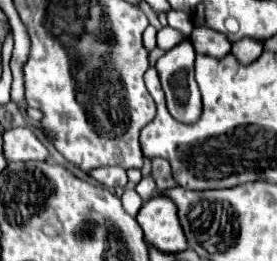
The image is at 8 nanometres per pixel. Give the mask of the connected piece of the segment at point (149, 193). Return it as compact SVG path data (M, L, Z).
M147 176L147 178L143 178L137 186L135 186L135 190L137 190L137 194L141 196L141 200L143 202L149 202L149 198L153 198L159 190L155 188L155 184L153 184L153 178L151 176Z

